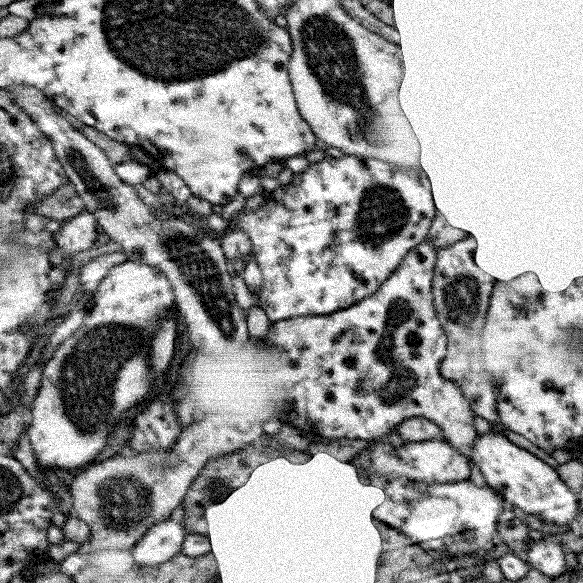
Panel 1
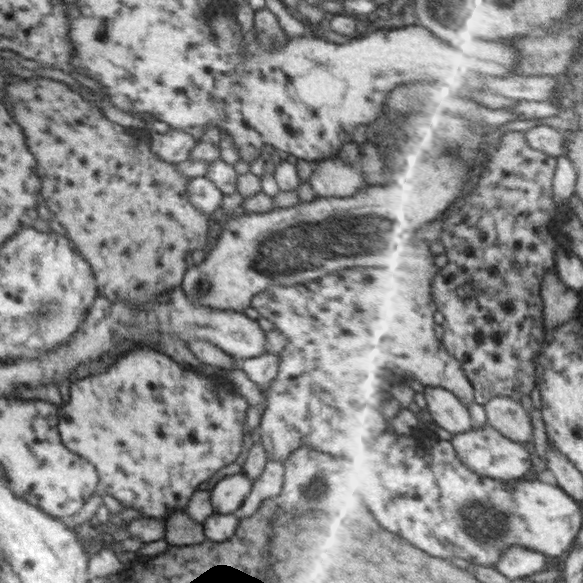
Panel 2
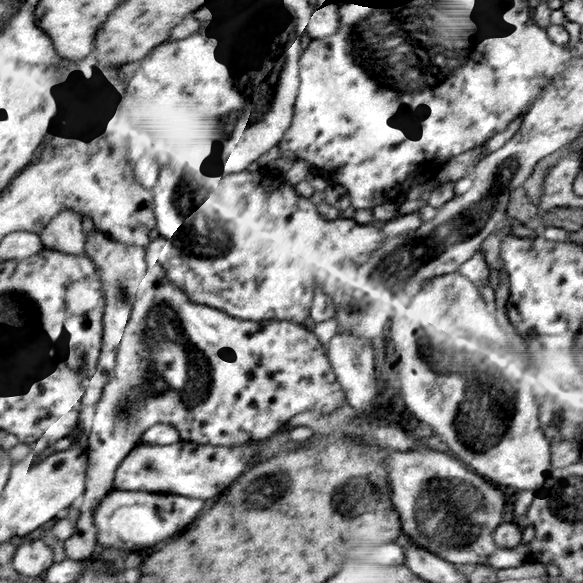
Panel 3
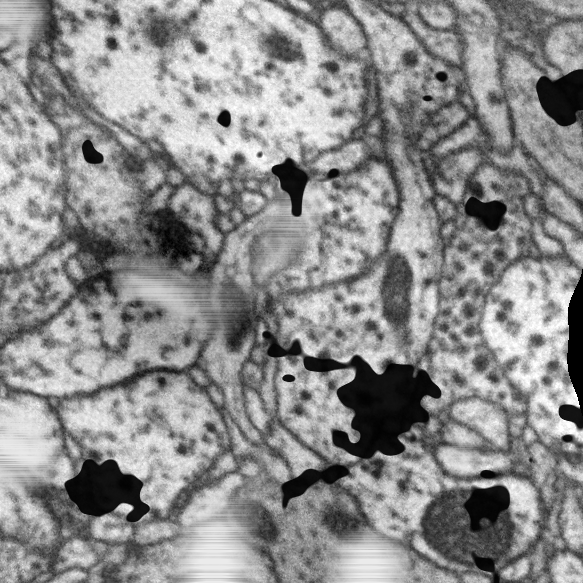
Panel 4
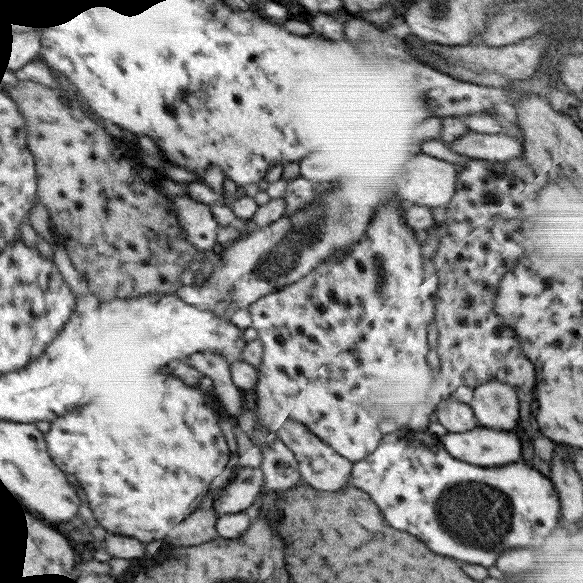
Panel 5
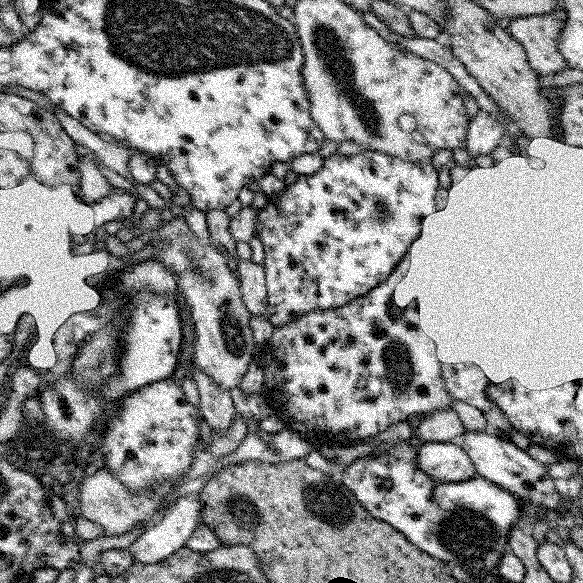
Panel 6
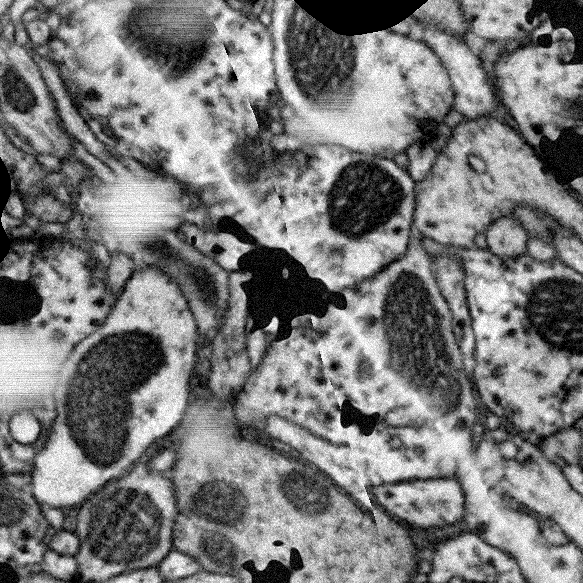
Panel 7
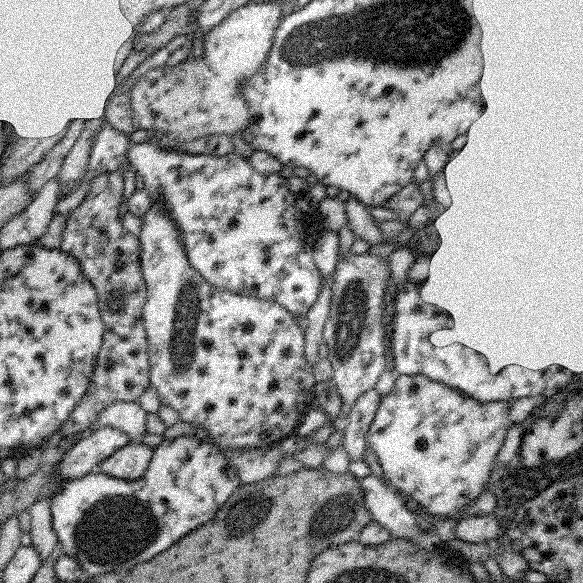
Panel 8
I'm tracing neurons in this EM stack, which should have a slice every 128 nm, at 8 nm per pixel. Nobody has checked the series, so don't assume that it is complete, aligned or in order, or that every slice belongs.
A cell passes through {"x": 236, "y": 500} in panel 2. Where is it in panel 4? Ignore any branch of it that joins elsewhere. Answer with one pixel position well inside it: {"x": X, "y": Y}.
{"x": 207, "y": 504}

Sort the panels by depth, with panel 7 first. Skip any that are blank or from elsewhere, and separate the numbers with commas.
7, 3, 1, 6, 8, 4, 5, 2

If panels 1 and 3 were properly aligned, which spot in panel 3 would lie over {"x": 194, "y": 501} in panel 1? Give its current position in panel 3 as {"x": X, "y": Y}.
{"x": 376, "y": 508}

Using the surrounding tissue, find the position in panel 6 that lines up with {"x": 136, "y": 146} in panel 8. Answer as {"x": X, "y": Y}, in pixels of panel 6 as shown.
{"x": 446, "y": 146}

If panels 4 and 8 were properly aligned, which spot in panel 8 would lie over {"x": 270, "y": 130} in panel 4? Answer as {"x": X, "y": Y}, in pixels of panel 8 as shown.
{"x": 312, "y": 130}

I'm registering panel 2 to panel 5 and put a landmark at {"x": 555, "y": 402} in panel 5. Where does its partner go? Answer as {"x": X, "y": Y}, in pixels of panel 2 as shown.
{"x": 560, "y": 422}

